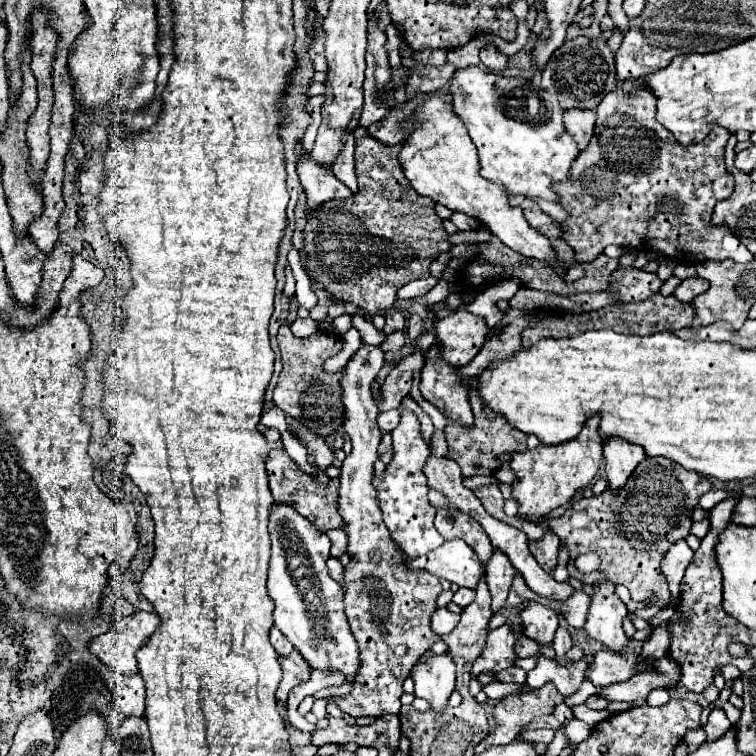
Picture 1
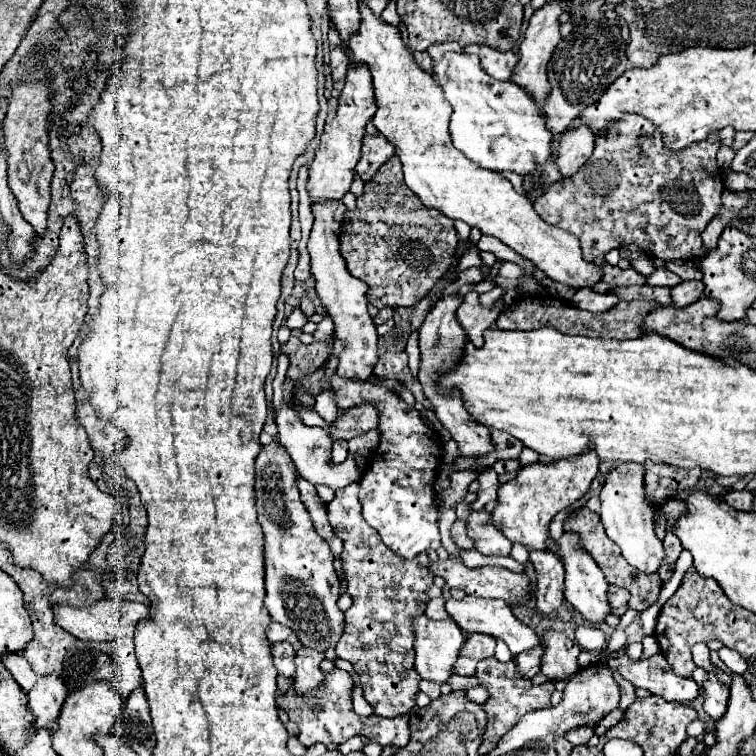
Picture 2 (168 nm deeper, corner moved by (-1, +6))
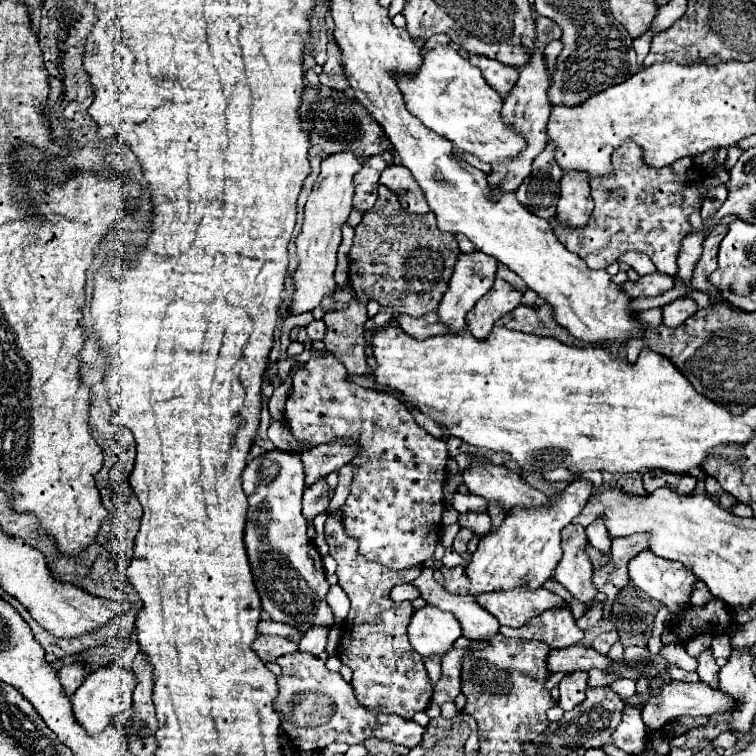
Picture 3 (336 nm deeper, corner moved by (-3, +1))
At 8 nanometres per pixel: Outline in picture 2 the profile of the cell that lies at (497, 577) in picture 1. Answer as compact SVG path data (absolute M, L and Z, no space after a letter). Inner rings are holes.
M473 512L467 520L467 534L475 540L477 550L483 556L509 556L511 542L497 528L491 528L487 520L491 520L489 512Z

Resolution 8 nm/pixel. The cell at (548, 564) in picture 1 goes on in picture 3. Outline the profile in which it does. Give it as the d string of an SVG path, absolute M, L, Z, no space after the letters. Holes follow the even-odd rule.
M569 605L561 609L549 609L539 617L533 617L533 621L529 621L529 625L525 627L519 627L519 629L503 627L503 631L499 633L505 637L543 641L551 649L565 649L565 647L577 645L585 635L583 629L577 627Z

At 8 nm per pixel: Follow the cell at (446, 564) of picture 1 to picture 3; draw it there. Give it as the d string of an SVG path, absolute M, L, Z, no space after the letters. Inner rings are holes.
M517 587L511 593L505 591L483 593L481 597L477 597L477 601L499 621L499 625L507 627L523 627L531 617L541 615L545 609L565 605L565 601L559 595L543 587L535 591Z

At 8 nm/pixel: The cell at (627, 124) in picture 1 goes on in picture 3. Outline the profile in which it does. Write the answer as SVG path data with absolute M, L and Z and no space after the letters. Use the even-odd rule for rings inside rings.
M625 141L613 153L615 175L609 179L591 181L591 197L595 209L589 225L583 229L563 227L557 219L551 219L557 239L571 251L577 253L589 269L607 269L627 251L641 251L649 255L657 271L665 275L677 273L677 253L683 237L691 231L689 215L701 209L699 187L703 177L693 169L693 159L685 157L665 169L649 169L643 163L639 145Z

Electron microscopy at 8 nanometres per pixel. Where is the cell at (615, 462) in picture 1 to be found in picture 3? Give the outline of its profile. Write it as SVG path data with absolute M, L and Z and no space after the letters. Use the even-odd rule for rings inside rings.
M647 549L629 561L629 577L637 589L647 593L651 599L661 601L673 613L679 613L681 609L685 609L689 605L689 597L697 583L697 575L689 573L689 569L685 569L679 561L667 561L667 559L655 557Z

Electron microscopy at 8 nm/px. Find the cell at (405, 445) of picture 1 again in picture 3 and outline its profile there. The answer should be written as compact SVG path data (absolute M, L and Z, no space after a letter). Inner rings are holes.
M325 353L325 357L309 359L309 363L293 375L293 389L285 407L285 425L303 445L303 449L313 449L317 445L337 443L343 439L359 447L359 453L349 461L355 471L349 497L341 507L345 533L349 533L349 537L357 539L359 543L357 553L361 553L369 561L397 571L423 565L433 557L441 531L441 513L445 507L443 485L447 479L445 465L449 459L447 443L431 437L423 427L419 427L407 407L393 395L363 389L349 383L345 377L345 365L335 355Z

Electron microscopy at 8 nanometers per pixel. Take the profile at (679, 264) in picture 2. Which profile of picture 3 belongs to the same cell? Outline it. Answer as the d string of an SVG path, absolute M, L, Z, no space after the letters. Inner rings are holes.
M649 273L645 277L641 277L637 283L633 281L627 281L623 285L623 289L627 291L629 297L655 297L655 295L661 295L665 291L669 291L673 287L673 277L665 275L665 273Z

